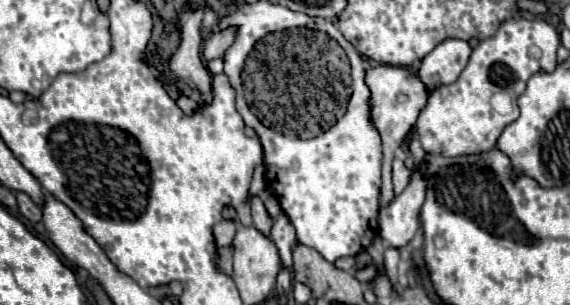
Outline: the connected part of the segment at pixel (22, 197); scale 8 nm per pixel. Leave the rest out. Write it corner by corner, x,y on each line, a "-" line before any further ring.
18,193
16,199
18,199
20,213
22,213
28,221
32,221
32,223
40,223
40,221
42,221
42,209
40,209
40,205
36,205
26,193

